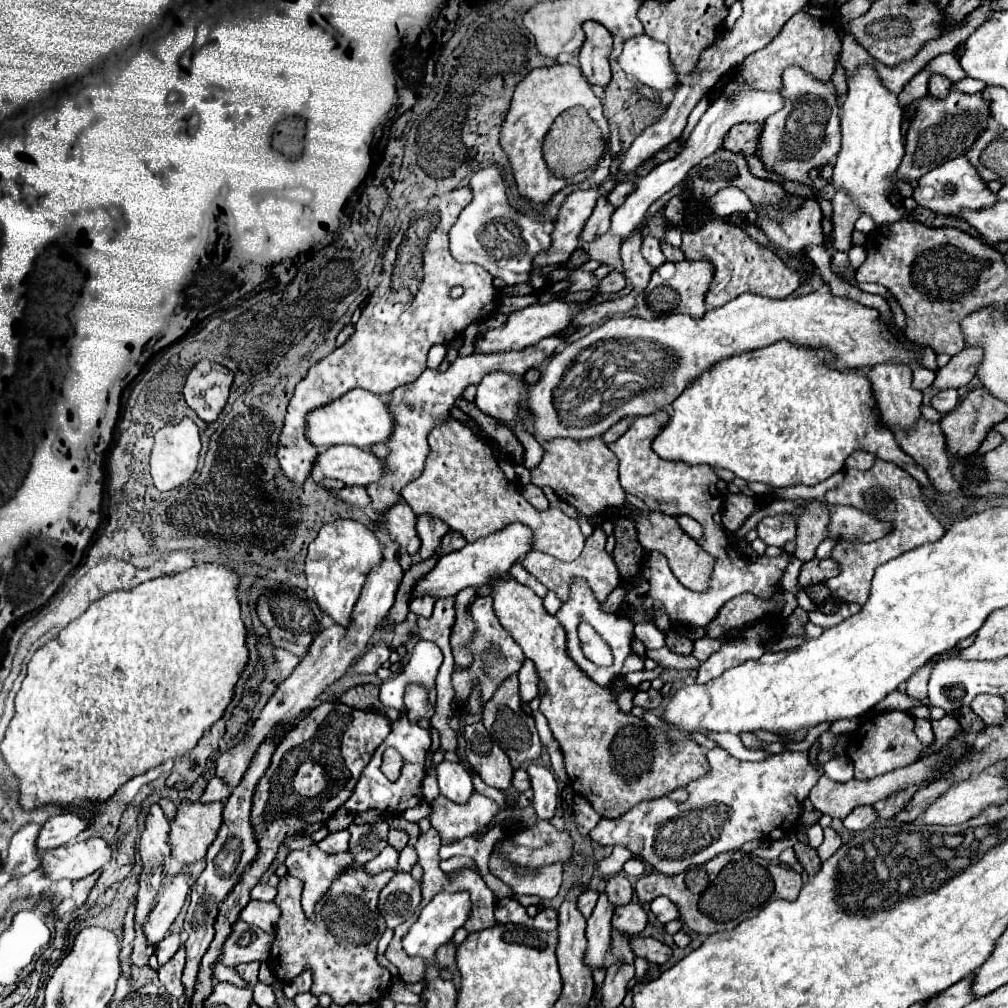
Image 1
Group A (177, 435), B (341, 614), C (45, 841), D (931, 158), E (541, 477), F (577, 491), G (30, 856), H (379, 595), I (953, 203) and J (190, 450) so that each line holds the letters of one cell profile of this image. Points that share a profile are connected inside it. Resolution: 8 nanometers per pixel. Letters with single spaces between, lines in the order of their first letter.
A J
B
C
D
E F
G
H
I

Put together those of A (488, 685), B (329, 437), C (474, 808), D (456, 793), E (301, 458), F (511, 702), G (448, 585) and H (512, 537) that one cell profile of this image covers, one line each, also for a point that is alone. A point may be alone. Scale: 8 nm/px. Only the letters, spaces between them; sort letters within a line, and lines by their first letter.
A
B
C
D
E
F
G H

